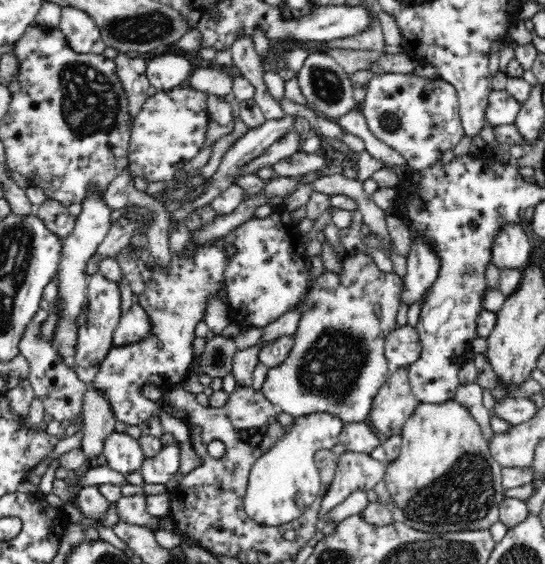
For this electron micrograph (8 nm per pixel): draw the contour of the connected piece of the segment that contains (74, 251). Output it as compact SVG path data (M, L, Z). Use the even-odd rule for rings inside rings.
M90 185L90 191L82 200L81 211L75 217L74 229L68 237L63 239L61 262L57 271L58 294L55 298L53 311L58 316L58 323L52 335L52 346L56 348L56 354L60 360L72 368L73 357L75 356L78 330L80 325L77 324L80 314L86 307L87 301L87 263L95 254L97 247L102 243L108 231L110 231L113 221L111 220L111 207L105 202L104 191L101 191L97 185Z

